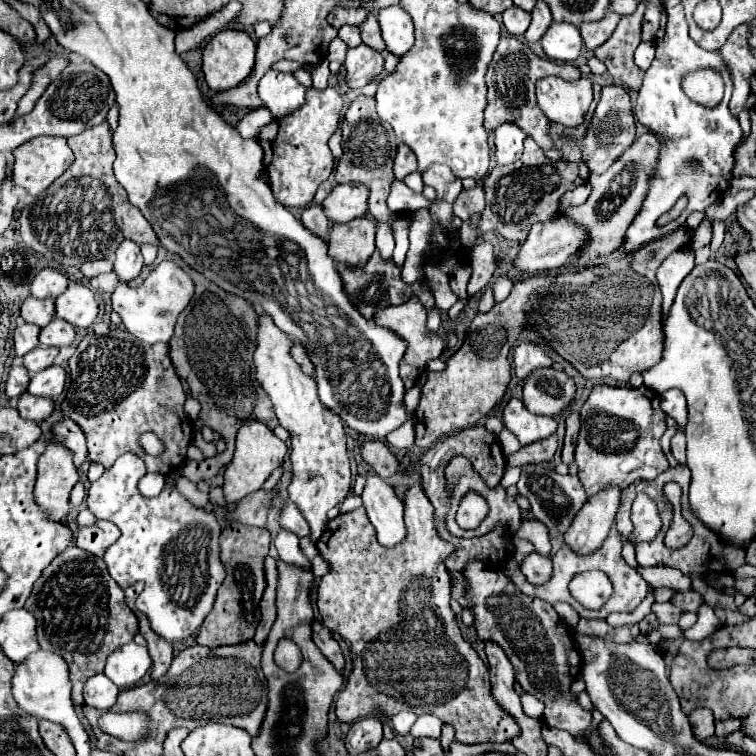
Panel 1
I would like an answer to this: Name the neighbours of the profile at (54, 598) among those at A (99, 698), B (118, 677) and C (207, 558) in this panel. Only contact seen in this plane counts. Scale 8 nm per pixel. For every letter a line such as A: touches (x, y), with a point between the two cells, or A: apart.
A: touches (84, 684)
B: touches (112, 652)
C: touches (110, 574)

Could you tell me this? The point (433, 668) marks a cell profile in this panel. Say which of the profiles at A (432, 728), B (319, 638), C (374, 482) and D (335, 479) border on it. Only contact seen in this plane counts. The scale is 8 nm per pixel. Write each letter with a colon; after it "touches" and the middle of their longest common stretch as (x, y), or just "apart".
A: touches (432, 715)
B: touches (326, 627)
C: touches (375, 532)
D: touches (322, 530)

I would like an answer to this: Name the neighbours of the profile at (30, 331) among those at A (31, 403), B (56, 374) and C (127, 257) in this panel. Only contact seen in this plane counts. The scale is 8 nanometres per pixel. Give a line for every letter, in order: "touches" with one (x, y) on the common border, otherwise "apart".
A: apart
B: apart
C: apart

